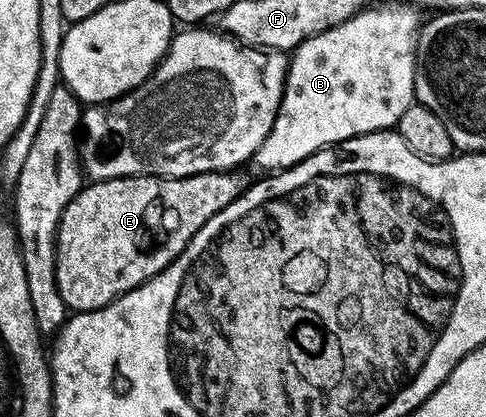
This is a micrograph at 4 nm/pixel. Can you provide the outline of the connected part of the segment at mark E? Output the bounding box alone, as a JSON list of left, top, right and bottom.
[54,171,244,313]

